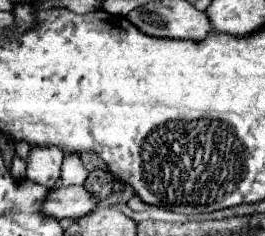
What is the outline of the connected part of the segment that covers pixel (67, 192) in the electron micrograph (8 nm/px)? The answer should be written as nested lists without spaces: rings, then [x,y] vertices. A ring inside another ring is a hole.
[[[58,184],[56,188],[48,190],[42,212],[46,212],[48,218],[78,218],[84,216],[84,212],[92,212],[96,208],[96,198],[84,188],[84,186],[64,186]]]

